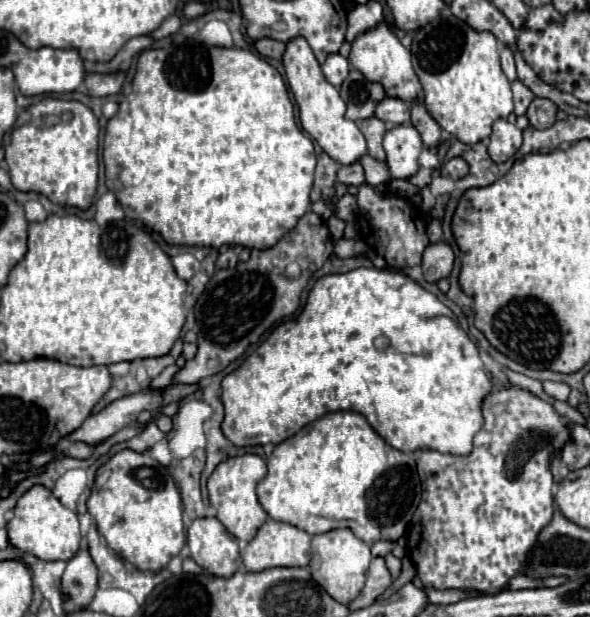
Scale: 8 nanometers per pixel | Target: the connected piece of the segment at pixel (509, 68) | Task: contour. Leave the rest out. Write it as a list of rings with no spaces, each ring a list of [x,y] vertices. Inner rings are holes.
[[[502,46],[502,48],[500,48],[500,62],[502,62],[502,72],[506,74],[506,78],[508,78],[510,82],[514,82],[514,80],[516,80],[514,56],[512,56],[512,52],[510,52],[506,46]]]

